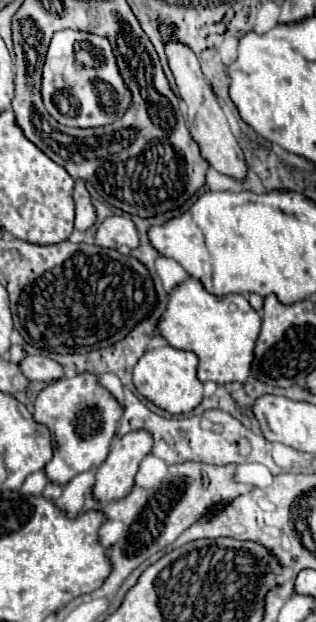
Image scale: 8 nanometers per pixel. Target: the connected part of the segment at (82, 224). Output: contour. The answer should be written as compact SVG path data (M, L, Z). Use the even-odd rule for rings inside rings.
M77 181L75 185L75 211L77 211L75 229L85 231L95 223L95 209L91 205L91 199L83 181Z

